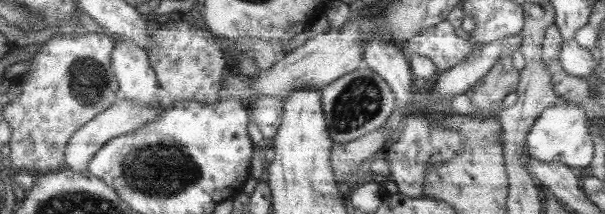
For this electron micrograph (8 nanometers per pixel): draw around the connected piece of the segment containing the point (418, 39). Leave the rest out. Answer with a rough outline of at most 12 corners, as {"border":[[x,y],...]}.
{"border":[[443,19],[401,48],[428,58],[439,73],[474,46]]}

